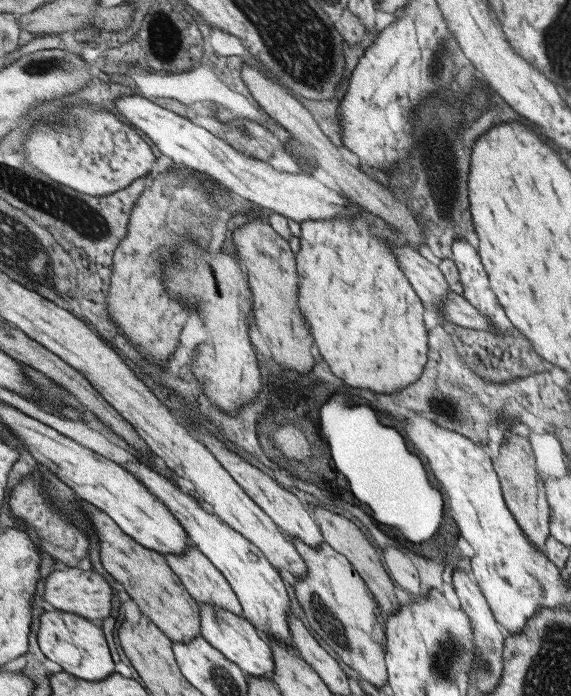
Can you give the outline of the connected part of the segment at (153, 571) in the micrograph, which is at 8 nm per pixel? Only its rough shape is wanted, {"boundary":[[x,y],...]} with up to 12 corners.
{"boundary":[[82,499],[105,568],[176,643],[201,635],[200,603],[165,555]]}

